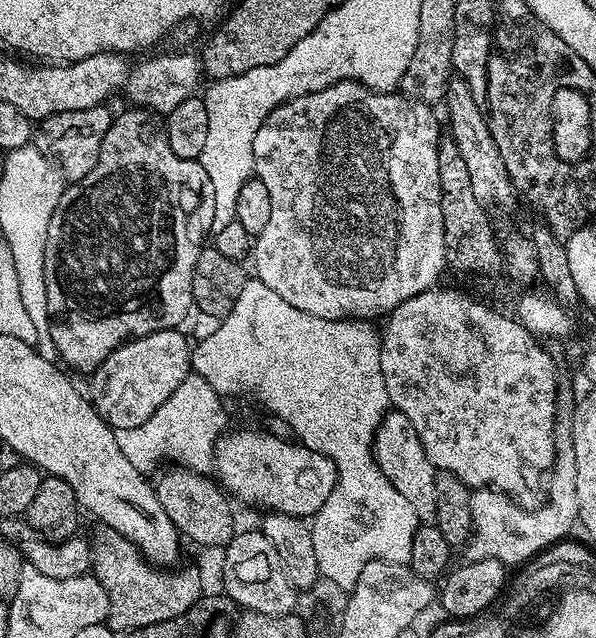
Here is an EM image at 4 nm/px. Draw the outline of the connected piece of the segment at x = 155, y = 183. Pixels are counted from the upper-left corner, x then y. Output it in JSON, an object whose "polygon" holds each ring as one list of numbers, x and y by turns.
{"polygon":[[130,107,127,113,122,113,113,118,108,127,108,131,104,135,104,143,100,143,100,155,96,159,96,167,92,167,92,171,88,171,88,175,84,175,84,179,80,179,77,183,70,183,63,188,62,198,60,203,56,207,56,211,52,215,52,223,48,223,48,243,44,247,44,287,48,287,48,311,52,315,57,315,56,320,50,326,50,334,52,335,52,343,56,345,56,351,63,366,71,365,74,369,79,369,80,372,89,374,91,371,102,365,104,359,116,351,126,341,135,341,138,337,143,337,149,333,156,331,164,331,165,329,178,329,181,326,181,321,185,319,189,313,192,313,194,309,194,300,192,299,192,271,196,267,196,259,202,254,204,248,204,242,207,240,210,228,212,227,212,215,214,214,214,208,216,207,216,199,214,198,214,192,212,191,212,183,208,179,208,175,204,171,201,160,197,161,185,161,180,159,180,155,176,155,176,151,172,151,172,147,168,147,168,139,166,138,166,130,161,124,156,122,155,114,147,111,141,107]]}

